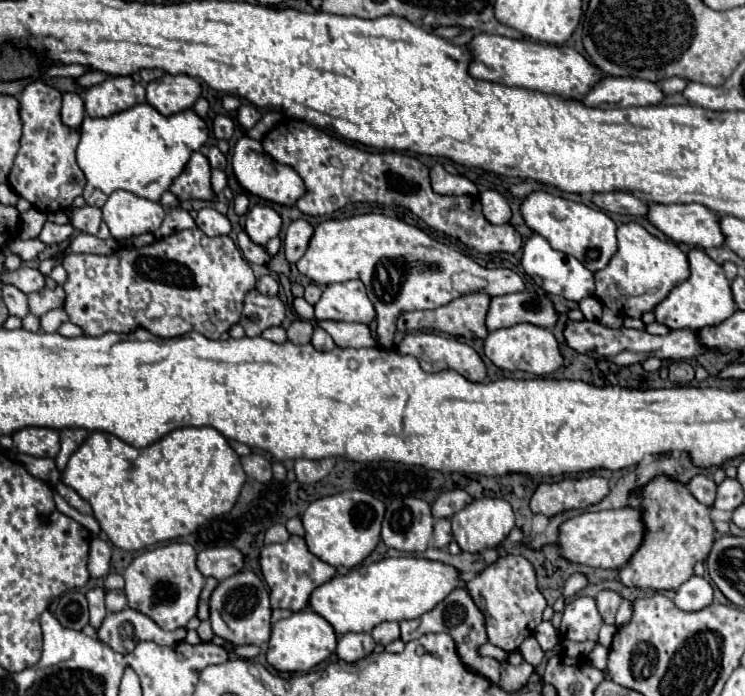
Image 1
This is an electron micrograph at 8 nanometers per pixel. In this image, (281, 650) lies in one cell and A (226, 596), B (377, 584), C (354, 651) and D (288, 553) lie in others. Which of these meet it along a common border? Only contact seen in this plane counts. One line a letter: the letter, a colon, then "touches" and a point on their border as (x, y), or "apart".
A: touches (270, 634)
B: touches (325, 619)
C: touches (336, 645)
D: touches (301, 610)

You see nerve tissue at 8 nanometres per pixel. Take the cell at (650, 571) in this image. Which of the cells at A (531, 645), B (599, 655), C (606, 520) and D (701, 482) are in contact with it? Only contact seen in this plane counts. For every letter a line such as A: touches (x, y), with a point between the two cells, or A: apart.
A: apart
B: apart
C: touches (643, 537)
D: touches (695, 497)

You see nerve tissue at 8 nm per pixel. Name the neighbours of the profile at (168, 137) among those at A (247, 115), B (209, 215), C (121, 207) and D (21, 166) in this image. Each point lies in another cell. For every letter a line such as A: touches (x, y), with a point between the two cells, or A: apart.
A: apart
B: apart
C: touches (130, 192)
D: touches (77, 163)

